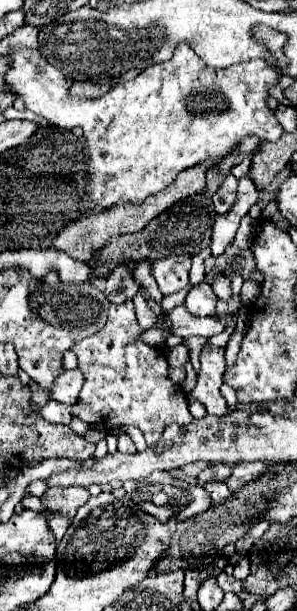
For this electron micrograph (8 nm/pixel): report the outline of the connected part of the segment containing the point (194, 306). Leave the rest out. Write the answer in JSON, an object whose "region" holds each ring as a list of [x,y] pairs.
{"region":[[[202,282],[194,286],[184,302],[186,310],[194,316],[212,316],[216,314],[216,294],[212,292],[212,286],[208,282]]]}

